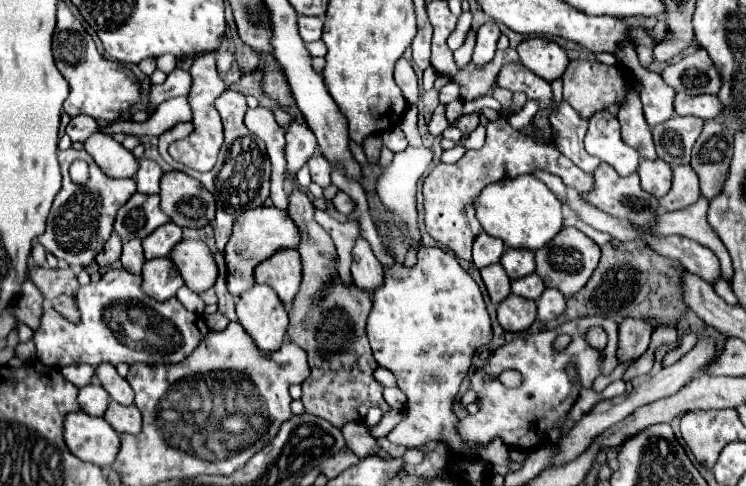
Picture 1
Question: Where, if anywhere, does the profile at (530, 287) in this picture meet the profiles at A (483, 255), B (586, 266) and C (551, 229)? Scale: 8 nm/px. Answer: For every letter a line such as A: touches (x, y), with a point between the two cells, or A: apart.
A: apart
B: touches (541, 279)
C: apart

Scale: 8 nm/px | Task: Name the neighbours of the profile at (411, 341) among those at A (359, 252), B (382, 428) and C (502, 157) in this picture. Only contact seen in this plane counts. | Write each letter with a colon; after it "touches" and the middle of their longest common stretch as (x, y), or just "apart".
A: touches (381, 286)
B: touches (397, 423)
C: touches (450, 252)

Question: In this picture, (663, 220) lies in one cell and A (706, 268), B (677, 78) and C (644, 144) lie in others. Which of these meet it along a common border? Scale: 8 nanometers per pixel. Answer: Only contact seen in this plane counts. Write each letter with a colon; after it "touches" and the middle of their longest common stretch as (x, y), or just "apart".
A: touches (695, 241)
B: apart
C: apart

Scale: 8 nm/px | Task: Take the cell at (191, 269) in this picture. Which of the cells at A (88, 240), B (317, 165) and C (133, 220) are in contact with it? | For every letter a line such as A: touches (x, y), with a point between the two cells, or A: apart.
A: apart
B: apart
C: apart

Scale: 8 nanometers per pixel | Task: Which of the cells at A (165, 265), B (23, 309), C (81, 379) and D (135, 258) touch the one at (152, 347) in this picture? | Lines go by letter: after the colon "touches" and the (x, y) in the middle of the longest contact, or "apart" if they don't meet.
A: touches (149, 296)
B: touches (40, 319)
C: touches (78, 363)
D: touches (129, 272)

